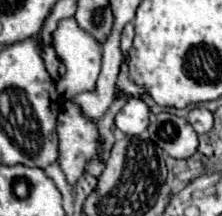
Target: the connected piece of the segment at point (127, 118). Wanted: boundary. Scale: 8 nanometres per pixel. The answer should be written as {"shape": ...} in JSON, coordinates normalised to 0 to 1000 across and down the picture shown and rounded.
{"shape":[[[586,449],[568,486],[532,514],[514,569],[559,625],[604,634],[667,597],[667,532],[667,486],[631,449]]]}

